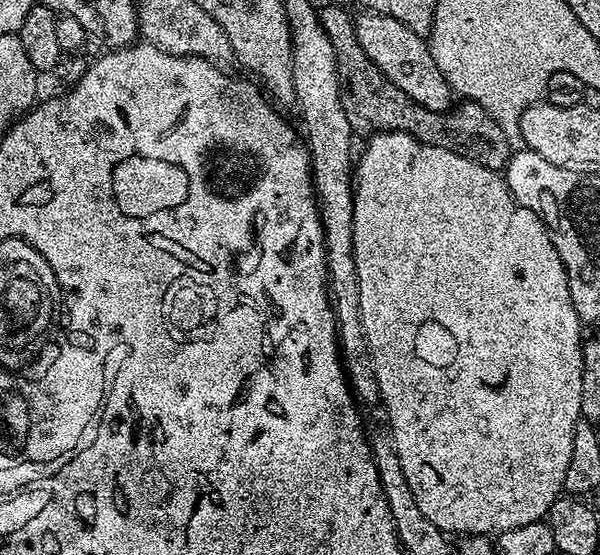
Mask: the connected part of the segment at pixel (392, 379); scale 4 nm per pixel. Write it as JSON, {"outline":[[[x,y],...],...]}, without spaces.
{"outline":[[[385,131],[373,133],[367,138],[368,146],[364,154],[359,154],[354,165],[354,267],[358,267],[358,303],[362,307],[362,331],[365,332],[369,355],[373,357],[374,375],[377,376],[377,387],[380,392],[379,400],[384,403],[384,413],[388,416],[387,432],[391,436],[392,448],[396,451],[398,463],[402,463],[402,475],[406,475],[406,483],[410,491],[414,491],[414,503],[434,527],[438,527],[445,535],[464,533],[460,535],[499,535],[514,527],[526,527],[526,523],[547,518],[550,507],[557,497],[561,496],[566,479],[566,467],[570,463],[570,451],[574,443],[574,427],[580,420],[582,407],[582,343],[572,339],[572,325],[574,314],[570,291],[566,288],[568,276],[566,267],[554,247],[548,234],[548,228],[534,211],[522,207],[512,197],[508,190],[508,183],[497,170],[487,169],[454,151],[446,151],[442,147],[430,147],[408,133],[399,131]]]}

